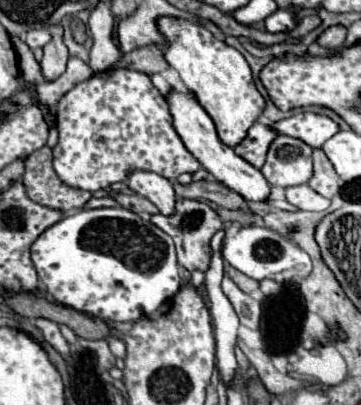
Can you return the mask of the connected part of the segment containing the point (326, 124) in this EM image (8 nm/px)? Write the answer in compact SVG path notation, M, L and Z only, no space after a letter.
M310 111L280 119L272 125L272 129L280 135L296 137L296 139L308 143L310 147L322 147L332 135L338 133L338 125L330 117L310 113Z

